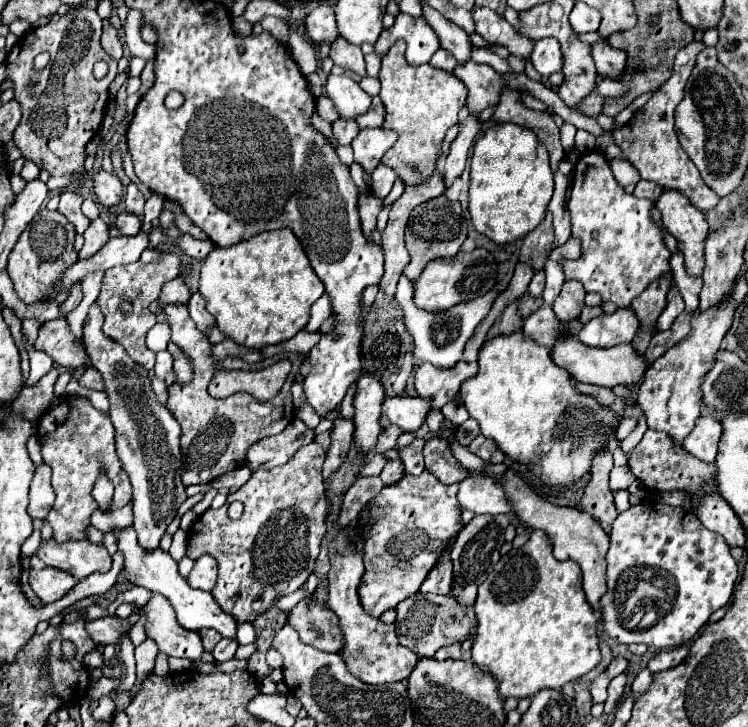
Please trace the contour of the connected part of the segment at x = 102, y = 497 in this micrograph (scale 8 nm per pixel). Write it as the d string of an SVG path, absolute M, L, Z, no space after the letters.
M101 475L99 481L95 483L93 497L101 505L101 509L105 509L105 505L111 501L111 497L113 497L113 485L111 485L111 481L105 475Z

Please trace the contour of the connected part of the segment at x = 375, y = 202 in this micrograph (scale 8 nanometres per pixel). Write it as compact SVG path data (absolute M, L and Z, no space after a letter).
M359 193L359 217L361 217L363 235L367 237L367 241L371 241L381 207L383 207L383 199L375 197L373 193Z

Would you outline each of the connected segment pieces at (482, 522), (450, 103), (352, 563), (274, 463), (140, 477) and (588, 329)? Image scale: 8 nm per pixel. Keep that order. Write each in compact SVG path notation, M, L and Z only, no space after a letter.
M507 513L507 515L477 515L455 537L455 543L453 543L453 549L451 549L451 561L453 561L451 595L461 605L473 607L475 597L477 597L477 587L485 581L485 577L491 573L493 565L499 561L499 549L505 541L503 533L505 533L505 527L513 519L515 519L513 513Z
M397 41L381 61L379 97L385 105L385 127L399 133L397 143L383 155L383 163L391 167L405 185L425 183L437 165L445 133L457 123L457 113L467 101L467 87L447 71L431 65L407 65L405 45Z
M343 531L335 535L335 539L329 545L329 557L331 557L331 571L329 571L329 601L327 605L337 613L339 627L343 633L343 651L341 657L347 665L347 669L361 679L363 683L381 685L381 683L395 683L409 677L411 667L415 667L417 655L399 645L395 635L395 625L385 625L379 619L367 615L363 611L363 605L359 603L357 587L363 577L363 557L353 547L349 547L347 537Z
M293 419L283 433L251 445L247 451L247 467L251 471L259 471L285 465L297 453L297 449L311 443L313 437L313 431L301 419Z
M91 305L89 315L83 323L81 343L85 347L89 365L101 373L105 393L109 395L109 417L117 431L117 453L133 485L133 529L137 531L139 545L151 551L159 547L159 541L167 525L177 515L177 507L187 499L185 485L181 483L181 427L177 419L171 415L171 411L157 403L147 371L135 361L131 361L131 357L119 343L103 335L101 327L103 313L99 313L97 305Z
M617 309L615 313L599 315L591 319L577 333L579 341L589 347L613 347L631 343L639 329L639 321L631 309Z

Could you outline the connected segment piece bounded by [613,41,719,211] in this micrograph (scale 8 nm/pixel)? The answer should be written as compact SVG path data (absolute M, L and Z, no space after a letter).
M691 41L683 49L679 49L679 53L675 57L675 69L673 69L671 79L667 83L663 83L651 95L651 99L631 117L631 121L627 125L613 131L613 139L615 139L615 145L627 157L627 161L633 163L635 169L641 173L641 179L651 179L665 189L669 189L669 187L677 189L685 197L689 197L693 201L693 205L697 205L697 209L707 211L707 209L713 209L717 205L719 197L703 183L695 163L683 151L683 147L677 139L677 133L673 129L673 111L679 105L679 101L683 99L685 83L691 75L695 57L703 47L705 47L703 41Z

